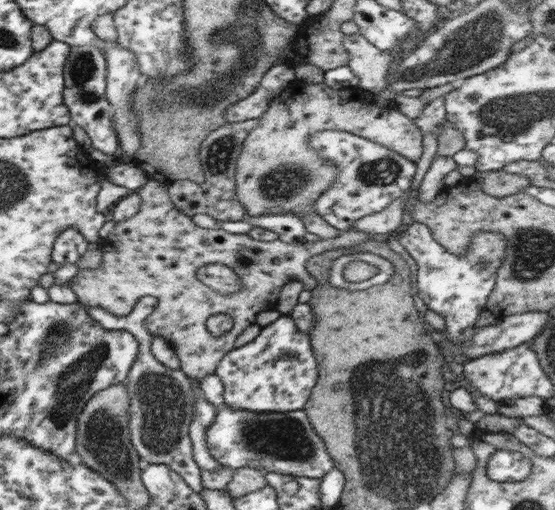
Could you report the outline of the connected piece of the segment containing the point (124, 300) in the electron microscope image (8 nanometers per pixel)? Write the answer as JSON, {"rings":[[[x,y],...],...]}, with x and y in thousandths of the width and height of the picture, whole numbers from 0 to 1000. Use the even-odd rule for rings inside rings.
{"rings":[[[265,353],[259,363],[245,371],[252,388],[249,414],[234,427],[220,431],[205,441],[193,465],[180,473],[182,514],[169,527],[142,527],[121,555],[135,575],[139,590],[159,602],[177,602],[202,618],[223,620],[238,610],[241,596],[256,580],[274,580],[283,586],[283,598],[259,624],[258,639],[276,661],[294,661],[306,676],[323,710],[323,727],[332,737],[353,745],[364,745],[375,735],[386,733],[393,708],[422,678],[425,659],[443,641],[454,635],[456,625],[468,608],[479,608],[483,594],[499,594],[505,565],[515,553],[539,551],[546,569],[566,567],[569,551],[548,529],[548,516],[562,500],[613,488],[613,484],[638,484],[645,476],[656,476],[665,463],[654,453],[623,451],[595,469],[575,467],[573,473],[512,476],[505,471],[467,473],[458,471],[447,459],[418,459],[398,447],[389,451],[368,449],[346,435],[344,424],[324,418],[305,392],[301,363],[285,355]],[[373,516],[398,516],[414,527],[434,547],[436,559],[429,573],[420,576],[393,576],[364,557],[353,541],[353,527]],[[386,614],[404,614],[418,624],[418,641],[398,659],[386,661],[373,651],[369,629]]]}

